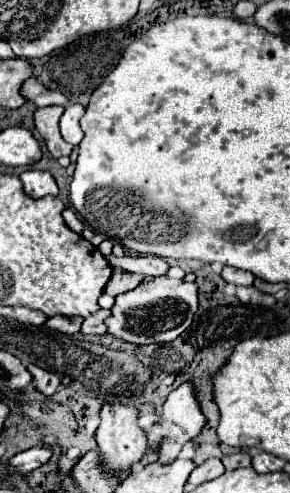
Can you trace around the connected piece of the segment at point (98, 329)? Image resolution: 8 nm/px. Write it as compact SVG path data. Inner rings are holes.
M99 309L95 315L91 315L91 317L87 317L87 319L83 321L81 333L83 333L83 335L103 335L103 333L107 333L105 319L107 319L109 315L111 315L109 311Z

